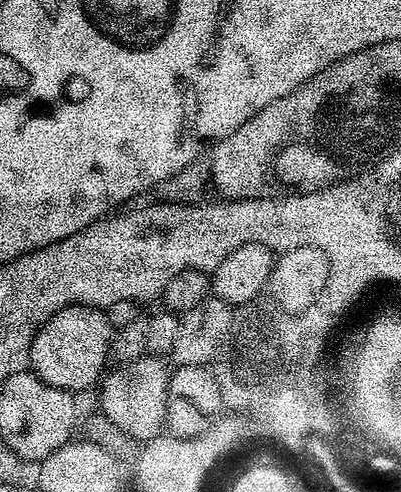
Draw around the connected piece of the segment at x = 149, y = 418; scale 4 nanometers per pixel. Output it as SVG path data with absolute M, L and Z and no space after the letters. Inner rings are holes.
M146 356L137 362L117 368L117 371L111 374L104 379L100 387L100 413L105 414L107 420L111 420L119 428L123 428L127 436L135 436L135 440L142 444L162 437L169 421L170 367L160 358Z

